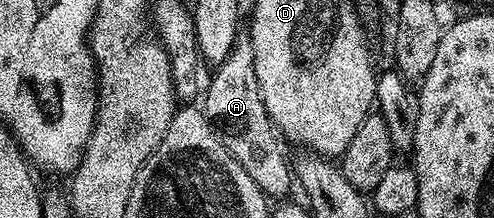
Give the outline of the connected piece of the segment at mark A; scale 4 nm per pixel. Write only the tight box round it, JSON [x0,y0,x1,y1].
[200,34,292,198]

